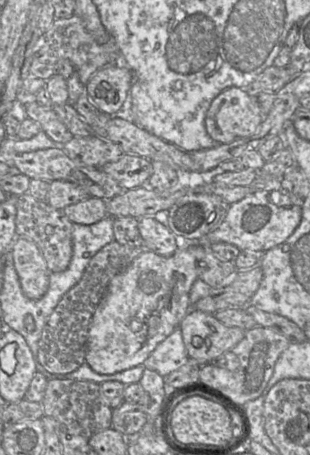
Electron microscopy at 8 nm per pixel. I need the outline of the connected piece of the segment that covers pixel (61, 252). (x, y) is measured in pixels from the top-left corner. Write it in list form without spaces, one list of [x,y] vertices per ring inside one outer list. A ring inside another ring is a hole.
[[[29,192],[16,198],[16,207],[17,237],[30,239],[37,245],[50,272],[65,271],[72,258],[73,223],[64,211],[53,208],[47,201],[37,200]]]

